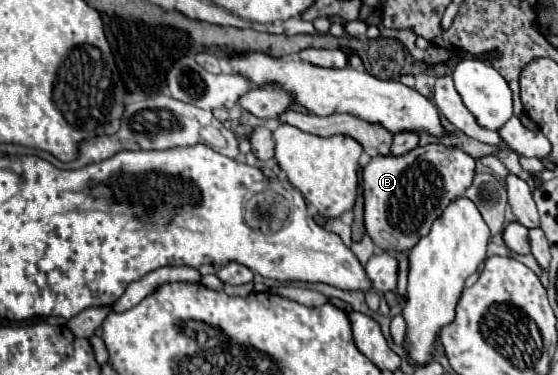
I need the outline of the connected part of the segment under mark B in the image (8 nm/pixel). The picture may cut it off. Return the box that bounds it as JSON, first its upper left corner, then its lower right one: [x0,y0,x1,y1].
[363,143,475,251]

